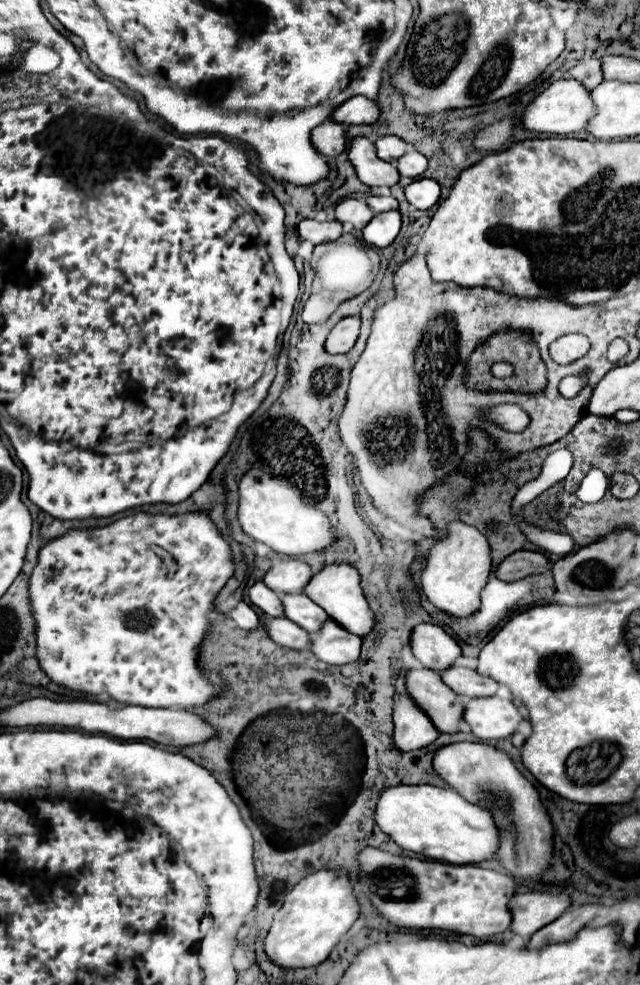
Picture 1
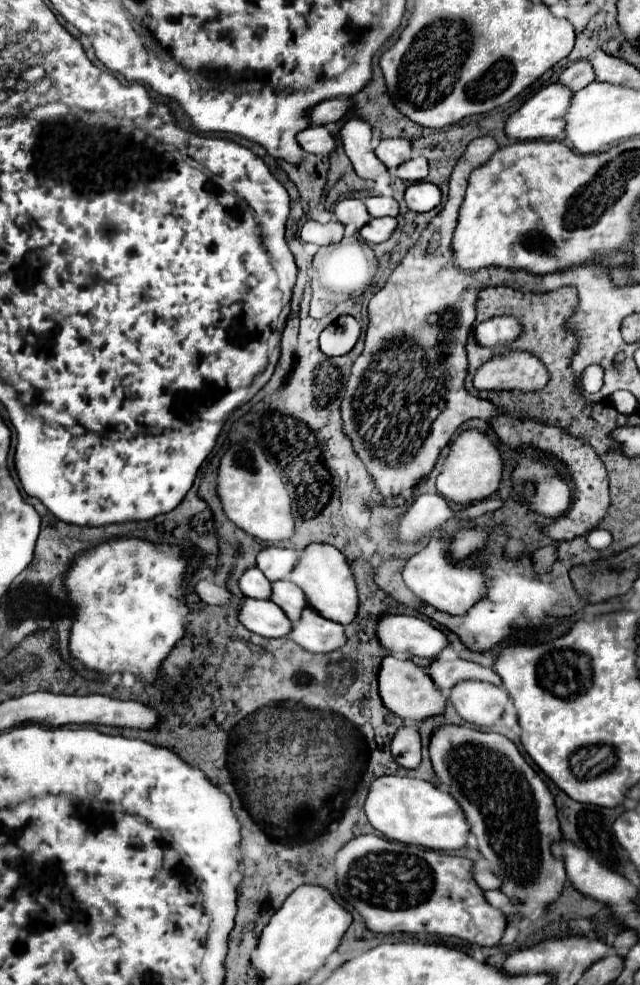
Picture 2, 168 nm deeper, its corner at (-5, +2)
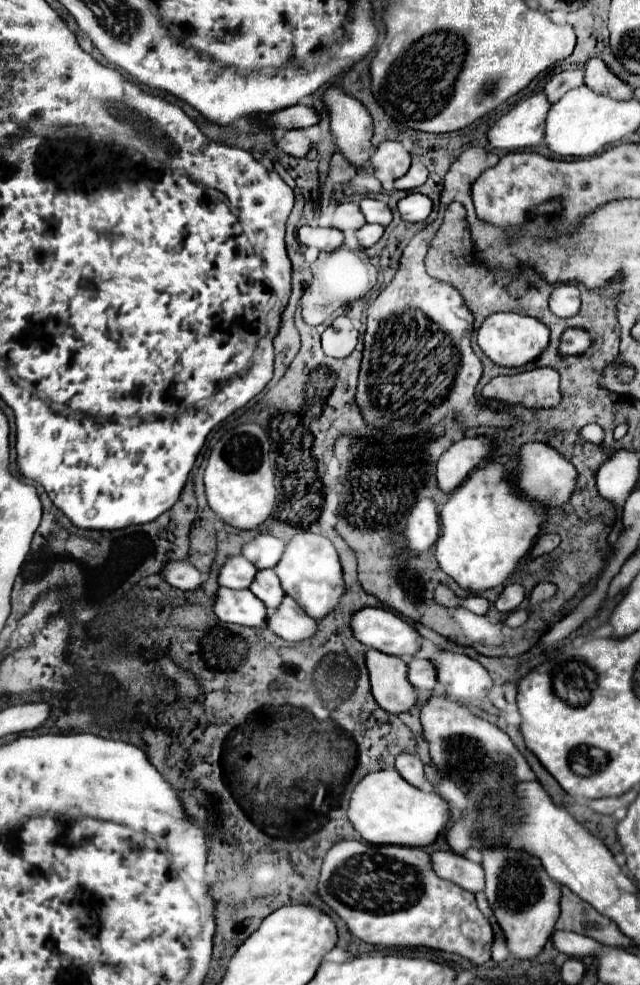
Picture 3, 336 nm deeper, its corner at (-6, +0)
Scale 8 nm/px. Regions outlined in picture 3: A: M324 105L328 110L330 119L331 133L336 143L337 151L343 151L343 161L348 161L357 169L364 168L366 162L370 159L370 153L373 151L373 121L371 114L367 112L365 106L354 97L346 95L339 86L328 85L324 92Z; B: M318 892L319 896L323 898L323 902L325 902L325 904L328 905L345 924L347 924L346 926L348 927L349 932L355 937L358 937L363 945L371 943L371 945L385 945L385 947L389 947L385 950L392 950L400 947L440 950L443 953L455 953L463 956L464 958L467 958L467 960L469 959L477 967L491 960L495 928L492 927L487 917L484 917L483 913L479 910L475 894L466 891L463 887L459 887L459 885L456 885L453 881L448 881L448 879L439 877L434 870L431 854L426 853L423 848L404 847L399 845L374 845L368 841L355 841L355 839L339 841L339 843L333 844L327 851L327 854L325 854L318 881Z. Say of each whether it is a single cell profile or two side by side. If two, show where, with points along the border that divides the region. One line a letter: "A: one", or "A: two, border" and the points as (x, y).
A: one
B: one

